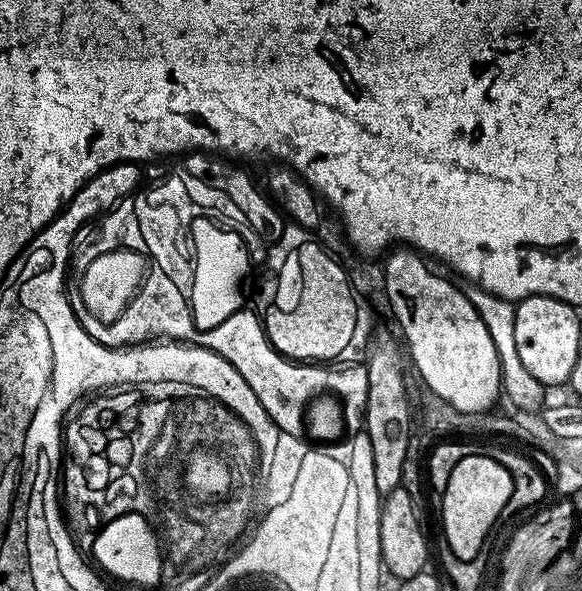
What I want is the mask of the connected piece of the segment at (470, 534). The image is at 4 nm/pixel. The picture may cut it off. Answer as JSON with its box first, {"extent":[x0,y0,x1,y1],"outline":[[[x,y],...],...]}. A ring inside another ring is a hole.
{"extent":[440,456,513,562],"outline":[[[475,456],[462,460],[458,472],[450,476],[450,492],[440,493],[442,502],[442,532],[444,544],[453,545],[454,554],[466,556],[471,562],[478,560],[486,535],[502,516],[506,503],[513,501],[513,475],[496,460],[488,456]]]}

